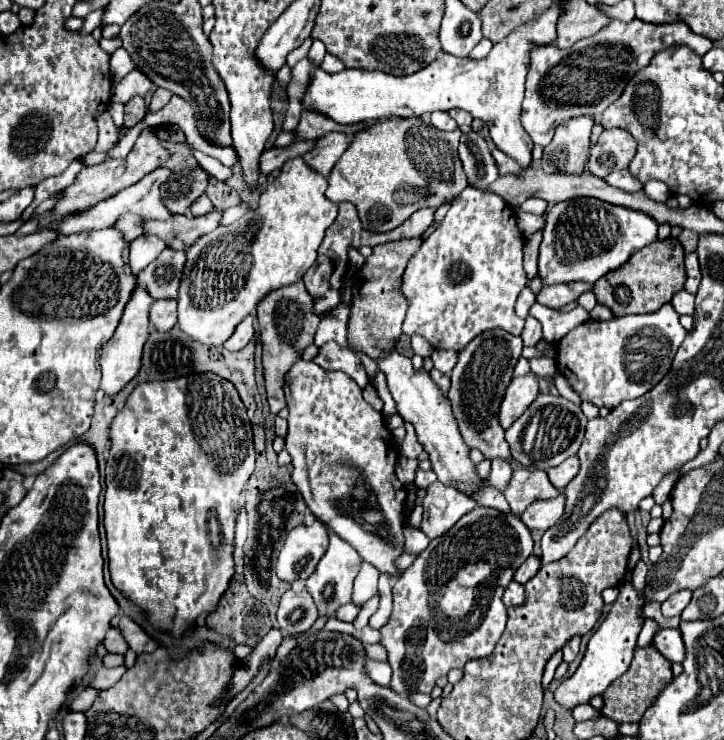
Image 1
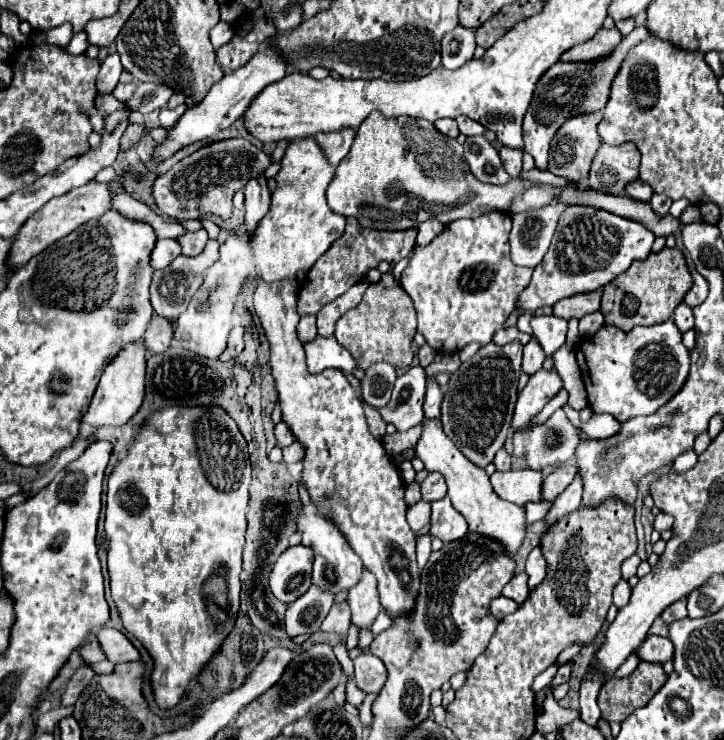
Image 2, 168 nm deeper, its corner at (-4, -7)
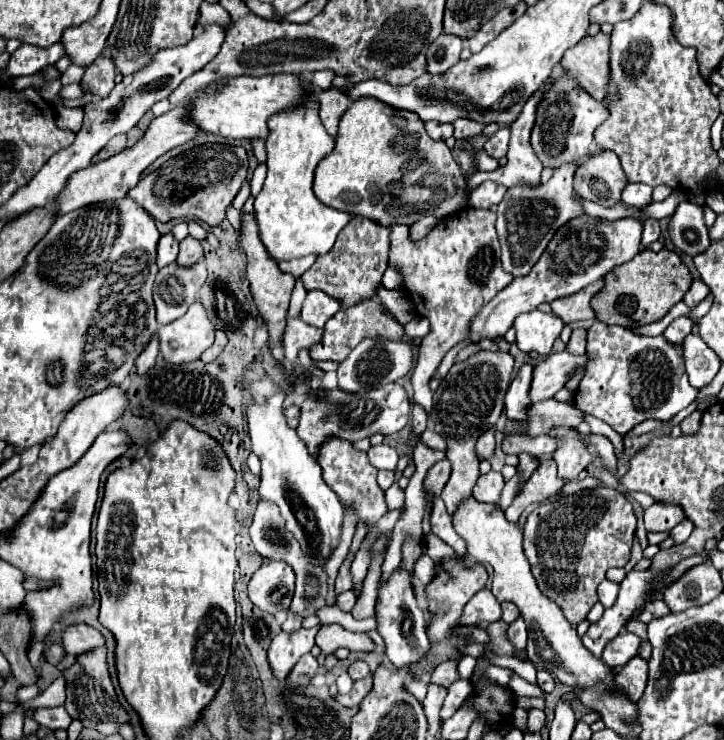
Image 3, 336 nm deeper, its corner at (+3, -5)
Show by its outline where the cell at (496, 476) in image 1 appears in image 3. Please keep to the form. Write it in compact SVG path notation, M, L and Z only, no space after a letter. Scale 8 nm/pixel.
M487 431L477 439L477 455L481 455L483 459L491 459L495 455L495 433Z

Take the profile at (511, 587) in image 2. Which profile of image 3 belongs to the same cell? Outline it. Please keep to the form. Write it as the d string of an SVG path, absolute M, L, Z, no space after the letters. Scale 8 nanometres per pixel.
M503 601L501 607L503 607L503 615L501 615L503 621L513 623L513 621L519 617L519 609L517 609L517 605L513 605L511 601Z

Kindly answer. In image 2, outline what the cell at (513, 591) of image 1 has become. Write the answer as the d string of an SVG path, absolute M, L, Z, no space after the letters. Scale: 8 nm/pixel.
M498 597L498 599L492 599L492 601L490 601L488 609L490 609L490 613L492 613L496 619L504 619L504 615L514 613L518 607L516 607L516 603L512 603L510 599Z

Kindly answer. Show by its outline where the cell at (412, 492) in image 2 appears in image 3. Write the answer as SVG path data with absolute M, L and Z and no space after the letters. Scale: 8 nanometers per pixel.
M393 483L387 491L385 491L385 501L389 505L389 509L401 509L405 505L405 491Z

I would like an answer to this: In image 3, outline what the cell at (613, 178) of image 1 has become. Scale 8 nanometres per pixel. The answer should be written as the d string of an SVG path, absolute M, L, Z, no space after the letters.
M627 183L627 187L623 189L623 203L633 205L633 207L649 205L651 191L653 191L653 187L649 187L645 183Z

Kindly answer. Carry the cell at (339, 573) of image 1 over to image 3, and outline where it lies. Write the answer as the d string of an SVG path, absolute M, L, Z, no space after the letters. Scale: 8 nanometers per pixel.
M279 393L263 407L249 405L247 427L249 437L253 441L253 453L261 459L261 499L273 501L279 507L279 513L285 521L285 527L297 537L303 553L309 561L319 563L321 567L327 563L329 555L337 549L341 541L343 527L343 505L339 497L327 487L321 477L321 467L313 455L309 455L305 443L297 437L293 429L287 427L285 417L281 413L281 403L285 395Z

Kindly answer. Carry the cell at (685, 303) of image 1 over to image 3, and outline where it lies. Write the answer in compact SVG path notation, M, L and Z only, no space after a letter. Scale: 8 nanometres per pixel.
M679 317L679 319L673 319L671 325L665 329L665 339L675 343L675 345L681 345L685 335L691 333L691 327L693 327L693 321L689 321L687 317Z

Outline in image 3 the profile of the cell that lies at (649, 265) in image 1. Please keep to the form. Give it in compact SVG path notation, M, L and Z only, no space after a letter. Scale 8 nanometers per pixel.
M661 249L657 253L641 251L629 263L619 265L605 277L605 285L593 297L591 307L601 323L635 329L659 321L675 303L683 299L689 287L691 287L691 273L681 263L677 253L669 249Z

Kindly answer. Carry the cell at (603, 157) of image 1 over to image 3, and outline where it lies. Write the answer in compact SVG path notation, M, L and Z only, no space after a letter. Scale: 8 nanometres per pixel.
M613 151L589 155L575 173L575 191L603 207L613 207L621 201L621 191L627 177L621 169L621 159Z

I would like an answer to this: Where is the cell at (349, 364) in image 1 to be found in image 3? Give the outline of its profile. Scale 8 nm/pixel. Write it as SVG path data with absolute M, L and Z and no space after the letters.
M287 319L287 329L283 335L285 359L289 363L295 363L299 359L301 349L309 351L313 345L317 345L317 341L321 341L321 333L323 329L313 327L301 319Z

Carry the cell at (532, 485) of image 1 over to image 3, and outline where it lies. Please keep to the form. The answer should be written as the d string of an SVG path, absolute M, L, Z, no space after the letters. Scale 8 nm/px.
M489 471L487 475L479 477L477 485L473 487L473 495L479 501L485 501L485 503L497 503L499 497L501 497L503 485L505 485L503 475L497 473L497 471Z

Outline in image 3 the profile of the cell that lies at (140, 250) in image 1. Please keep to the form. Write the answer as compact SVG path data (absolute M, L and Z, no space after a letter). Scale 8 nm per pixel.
M171 233L161 235L161 239L157 243L157 265L165 267L165 265L173 263L177 259L177 251L179 251L177 239Z

